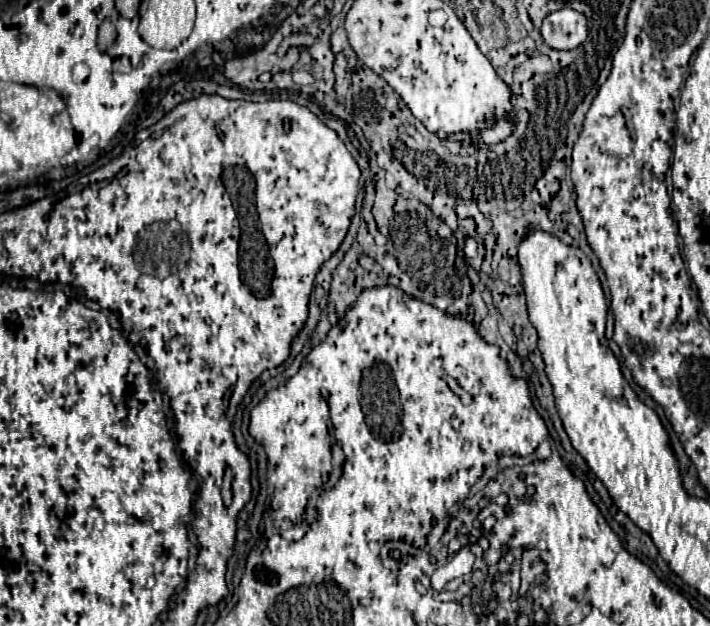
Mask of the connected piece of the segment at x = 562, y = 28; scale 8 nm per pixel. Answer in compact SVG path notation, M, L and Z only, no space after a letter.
M564 8L542 20L540 34L554 50L574 50L588 38L588 20L582 12Z

